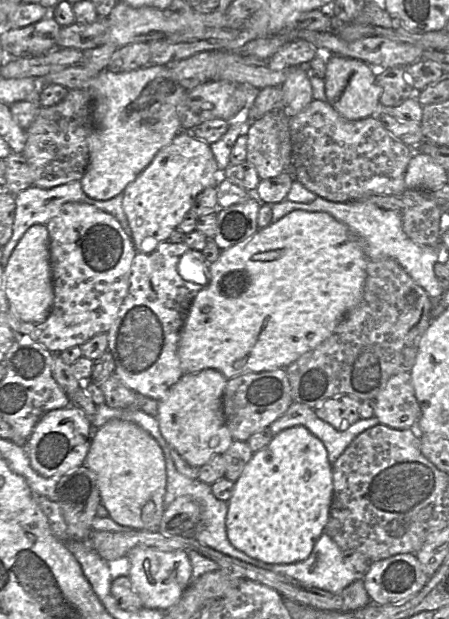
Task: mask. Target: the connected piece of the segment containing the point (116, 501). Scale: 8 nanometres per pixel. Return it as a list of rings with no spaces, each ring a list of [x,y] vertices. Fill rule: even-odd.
[[[110,419],[95,430],[84,465],[95,476],[101,504],[109,518],[133,530],[159,531],[164,512],[166,464],[161,447],[146,430],[131,421]]]

